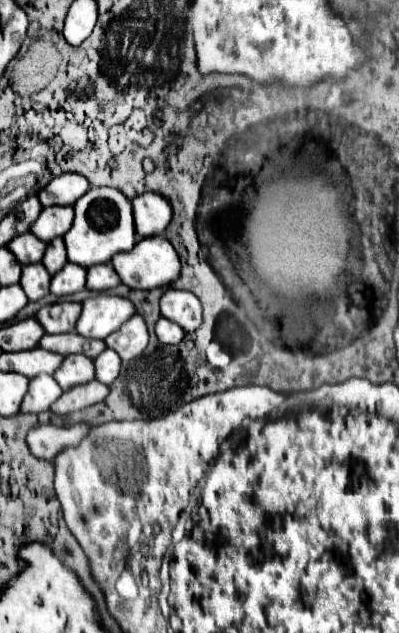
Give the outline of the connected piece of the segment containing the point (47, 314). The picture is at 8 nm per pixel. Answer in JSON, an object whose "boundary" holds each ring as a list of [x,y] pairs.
{"boundary":[[[61,301],[61,303],[45,305],[43,309],[39,309],[35,317],[43,325],[45,333],[69,333],[75,331],[79,313],[81,313],[81,303]]]}

